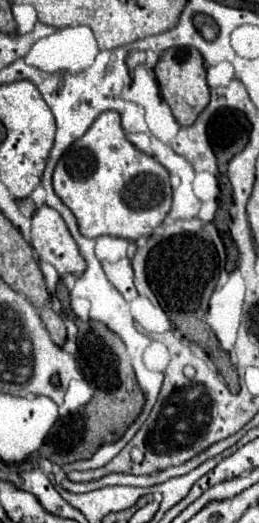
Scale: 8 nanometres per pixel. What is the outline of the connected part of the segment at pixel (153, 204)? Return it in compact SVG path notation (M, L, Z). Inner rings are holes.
M114 110L102 112L88 128L88 132L80 140L76 140L58 160L54 170L54 192L72 210L78 220L78 228L86 238L98 238L108 234L138 240L140 236L150 236L164 222L172 206L168 170L156 158L140 152L134 144L130 144L126 132L122 130L120 114Z

